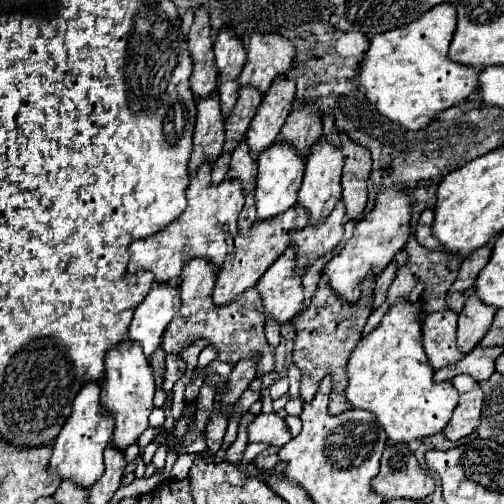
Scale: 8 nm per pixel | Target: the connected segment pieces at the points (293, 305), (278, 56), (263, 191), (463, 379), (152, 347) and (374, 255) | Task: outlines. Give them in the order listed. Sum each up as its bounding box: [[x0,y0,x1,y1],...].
[[256,247,304,325],[238,33,294,95],[256,145,304,219],[444,375,484,441],[128,285,180,359],[322,185,412,303]]

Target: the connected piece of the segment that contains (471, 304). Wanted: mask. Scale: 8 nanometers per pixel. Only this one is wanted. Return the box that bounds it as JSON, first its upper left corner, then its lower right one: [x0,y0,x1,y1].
[456,293,496,355]

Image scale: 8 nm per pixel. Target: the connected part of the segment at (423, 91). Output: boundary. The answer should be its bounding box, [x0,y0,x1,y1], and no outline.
[358,3,476,131]

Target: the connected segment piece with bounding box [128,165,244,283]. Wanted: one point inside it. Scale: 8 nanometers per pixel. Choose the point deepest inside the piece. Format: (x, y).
(208, 223)

